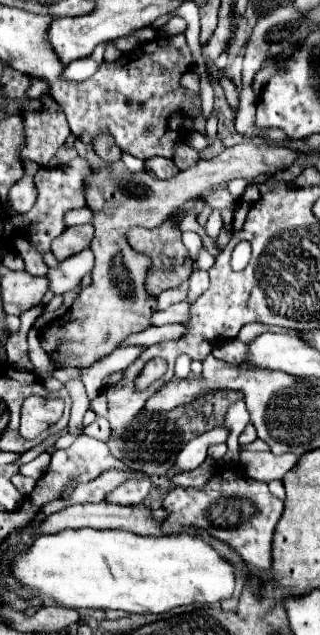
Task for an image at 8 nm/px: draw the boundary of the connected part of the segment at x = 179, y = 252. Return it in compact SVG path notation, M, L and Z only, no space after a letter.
M164 221L164 225L156 227L156 229L142 229L142 227L132 227L126 233L126 241L136 249L136 251L144 251L150 259L152 259L152 269L148 273L146 279L146 289L154 295L160 295L166 289L176 289L180 287L192 273L192 259L188 255L188 249L184 247L182 239L180 239L180 229L174 221Z

